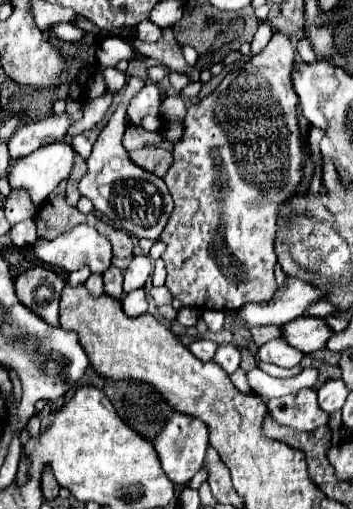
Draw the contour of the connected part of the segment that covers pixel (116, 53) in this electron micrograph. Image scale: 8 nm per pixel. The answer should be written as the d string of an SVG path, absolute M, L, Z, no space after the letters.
M107 37L101 43L101 53L97 55L99 59L99 67L107 69L107 67L115 67L121 59L131 61L135 57L131 45L127 45L123 39L119 37Z

